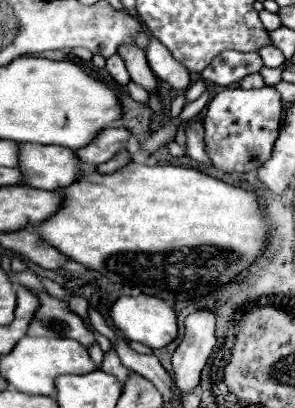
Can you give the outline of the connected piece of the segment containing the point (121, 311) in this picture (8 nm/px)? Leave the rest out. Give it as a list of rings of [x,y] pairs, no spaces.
[[[138,295],[138,297],[120,297],[116,299],[110,307],[108,313],[112,317],[114,327],[124,335],[124,339],[128,341],[138,341],[142,345],[148,345],[152,349],[160,349],[166,347],[170,341],[176,339],[178,335],[178,325],[176,325],[176,313],[172,311],[172,307],[162,301],[160,297],[152,297],[152,295]]]

